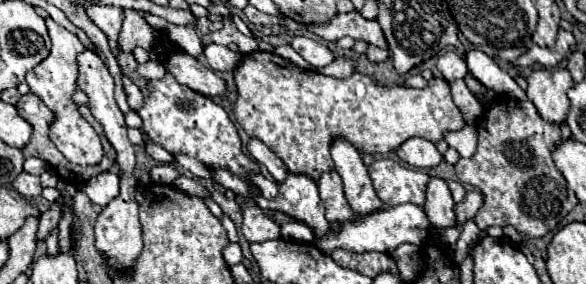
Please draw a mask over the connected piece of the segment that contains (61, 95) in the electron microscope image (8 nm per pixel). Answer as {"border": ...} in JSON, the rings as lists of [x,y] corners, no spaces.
{"border":[[[50,17],[46,19],[46,27],[48,27],[50,41],[52,41],[50,55],[26,75],[26,83],[30,85],[30,91],[36,97],[40,97],[48,109],[52,109],[56,113],[56,122],[50,125],[50,137],[56,143],[56,147],[60,149],[60,153],[70,163],[96,165],[96,163],[100,163],[100,159],[104,155],[100,137],[96,131],[92,131],[92,127],[78,113],[78,107],[70,99],[72,93],[76,91],[76,53],[84,51],[84,45],[78,41],[76,35],[72,35],[70,31],[66,31],[64,27],[54,23]]]}

